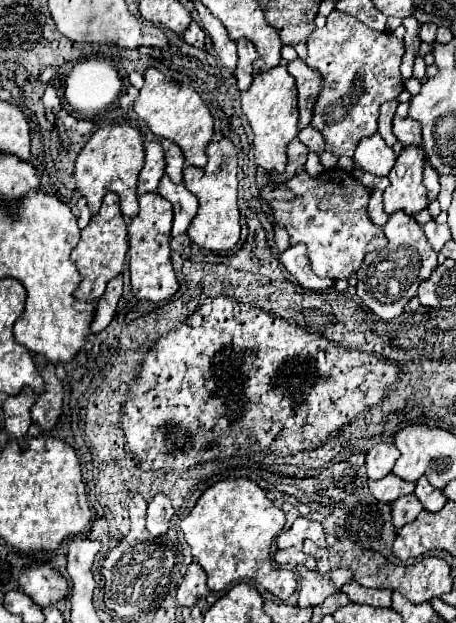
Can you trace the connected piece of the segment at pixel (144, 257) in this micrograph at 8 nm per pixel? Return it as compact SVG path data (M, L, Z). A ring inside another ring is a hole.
M141 194L139 196L139 214L129 226L129 274L131 274L131 292L139 300L161 302L171 298L179 290L177 276L169 260L169 238L171 238L173 208L159 194Z

